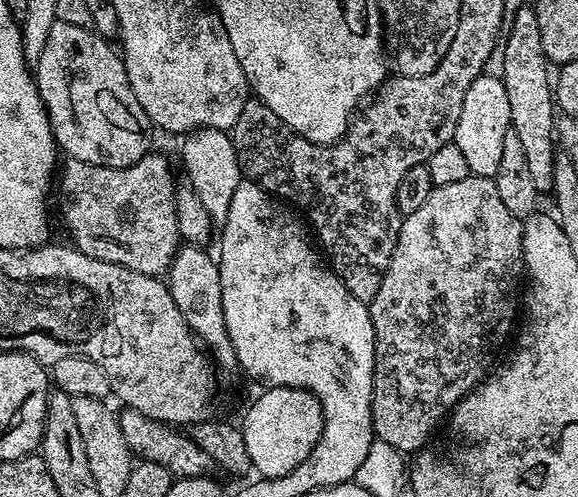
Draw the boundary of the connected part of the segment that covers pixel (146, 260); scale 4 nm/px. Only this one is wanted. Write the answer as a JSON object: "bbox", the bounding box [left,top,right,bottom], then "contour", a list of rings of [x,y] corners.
{"bbox":[58,151,182,277],"contour":[[[156,151],[148,152],[145,157],[138,159],[138,163],[134,163],[130,167],[122,167],[121,169],[111,169],[110,167],[102,167],[101,165],[91,165],[90,163],[82,163],[81,161],[65,160],[58,169],[58,189],[60,185],[60,213],[64,216],[64,225],[68,228],[71,244],[78,251],[82,251],[87,257],[93,257],[99,261],[106,263],[118,263],[122,267],[126,267],[130,271],[138,271],[142,275],[150,275],[151,277],[160,277],[167,274],[168,268],[172,266],[172,260],[176,258],[176,250],[180,248],[182,242],[180,240],[180,232],[178,231],[178,219],[174,215],[174,195],[176,194],[176,181],[172,173],[168,170],[168,161],[164,157],[159,157]]]}

